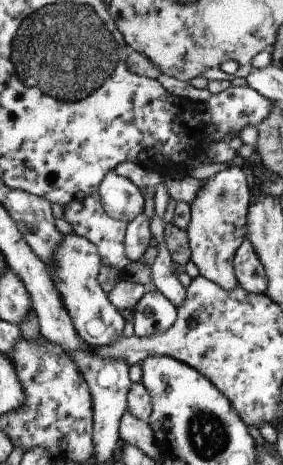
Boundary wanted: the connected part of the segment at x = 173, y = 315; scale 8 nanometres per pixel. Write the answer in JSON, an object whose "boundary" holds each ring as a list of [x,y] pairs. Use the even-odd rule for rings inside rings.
{"boundary":[[[157,288],[149,290],[135,309],[135,333],[142,337],[170,331],[179,318],[179,307]]]}

